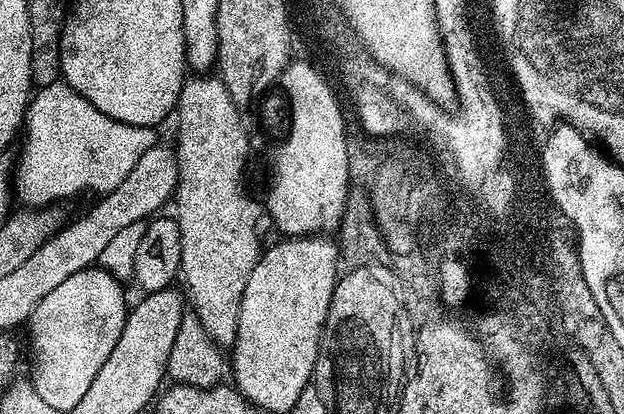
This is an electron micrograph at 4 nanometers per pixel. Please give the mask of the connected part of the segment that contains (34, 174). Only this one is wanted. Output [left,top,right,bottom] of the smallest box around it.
[17,80,157,208]

